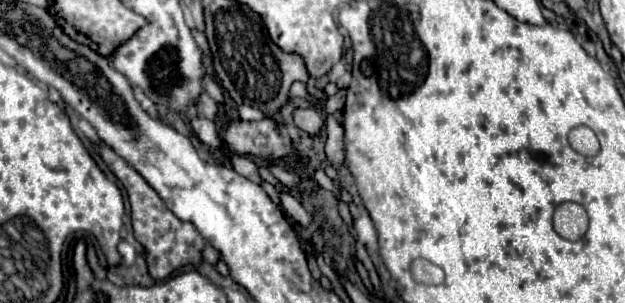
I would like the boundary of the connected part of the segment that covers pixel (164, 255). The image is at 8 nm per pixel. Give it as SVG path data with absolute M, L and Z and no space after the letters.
M96 148L98 154L102 154L104 162L108 164L108 168L118 176L118 180L124 184L124 188L128 190L130 196L130 204L132 204L132 228L134 228L134 236L136 240L146 248L146 262L148 262L148 270L150 276L156 280L164 280L168 278L168 272L178 270L182 266L188 264L198 264L202 258L202 248L206 246L206 240L200 236L200 232L188 224L178 220L162 202L162 198L156 194L156 190L126 162L122 160L114 150L110 148Z

